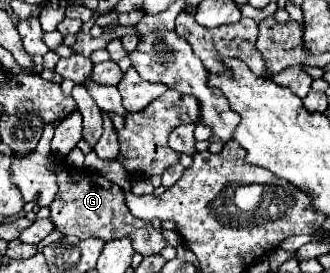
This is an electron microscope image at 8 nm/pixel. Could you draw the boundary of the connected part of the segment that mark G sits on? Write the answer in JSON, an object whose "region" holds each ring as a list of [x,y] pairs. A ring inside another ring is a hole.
{"region":[[[52,157],[52,167],[58,175],[58,193],[56,199],[50,205],[50,219],[58,231],[62,231],[66,237],[78,237],[78,239],[122,239],[128,237],[134,243],[134,251],[140,255],[156,255],[166,247],[166,239],[162,237],[162,229],[154,229],[152,223],[136,219],[126,203],[124,203],[124,193],[118,185],[110,183],[104,175],[92,173],[92,171],[80,171],[76,173],[72,167],[66,163],[58,161]]]}

